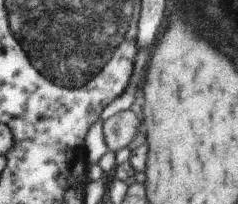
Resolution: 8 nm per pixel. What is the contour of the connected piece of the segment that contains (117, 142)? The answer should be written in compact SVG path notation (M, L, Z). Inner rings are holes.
M131 110L117 112L109 120L105 120L103 122L103 138L107 144L109 156L127 148L127 144L137 134L137 128L139 128L139 120L135 118L135 114Z

